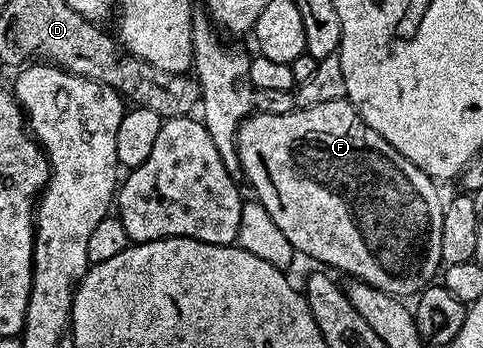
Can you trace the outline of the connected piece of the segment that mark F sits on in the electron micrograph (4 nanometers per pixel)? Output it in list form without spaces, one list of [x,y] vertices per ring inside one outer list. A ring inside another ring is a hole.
[[[345,98],[329,100],[313,107],[292,110],[283,116],[267,116],[254,112],[243,119],[241,127],[237,130],[237,155],[241,161],[243,178],[253,185],[253,190],[257,193],[254,194],[256,201],[262,202],[267,212],[271,212],[271,220],[275,220],[275,225],[282,230],[283,236],[291,240],[298,255],[306,254],[307,257],[322,262],[325,265],[322,267],[330,271],[342,270],[343,273],[350,274],[350,279],[371,284],[371,288],[379,288],[402,300],[408,299],[408,294],[420,294],[424,287],[436,279],[433,278],[436,274],[438,277],[443,266],[439,248],[439,243],[443,240],[443,197],[441,198],[440,192],[437,191],[438,183],[428,178],[418,166],[411,164],[411,160],[407,160],[407,156],[399,153],[394,146],[387,144],[387,140],[383,140],[383,136],[379,136],[375,128],[371,128],[362,120],[361,114],[353,107],[352,102]]]

